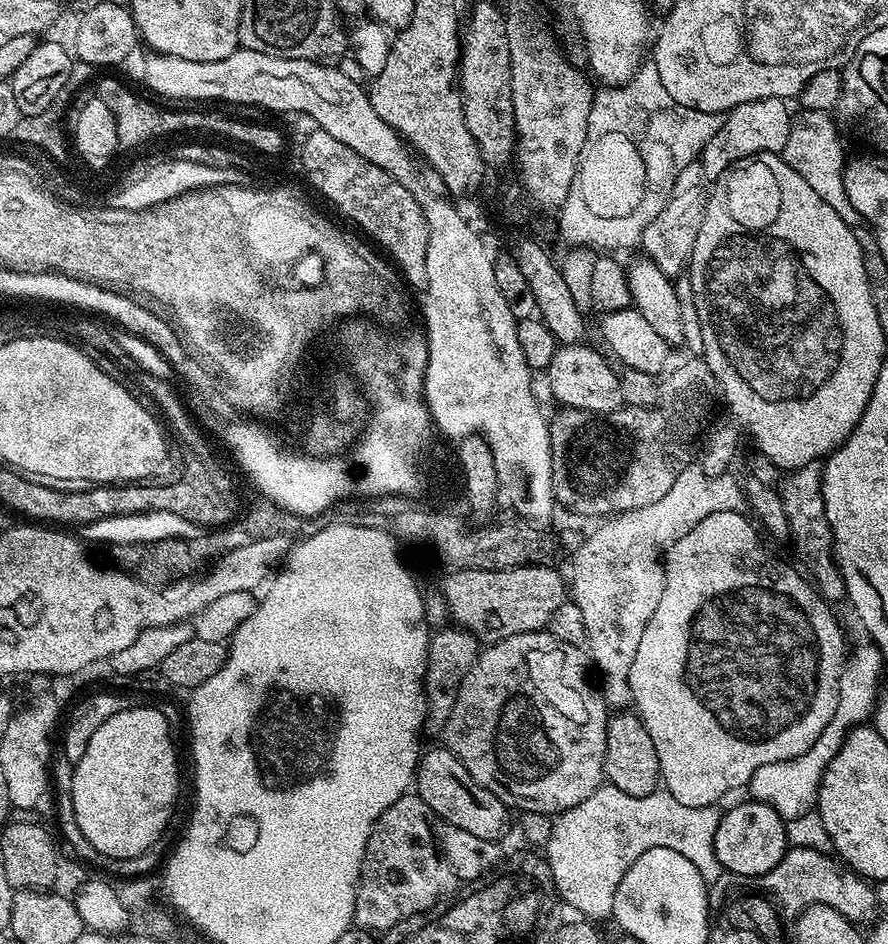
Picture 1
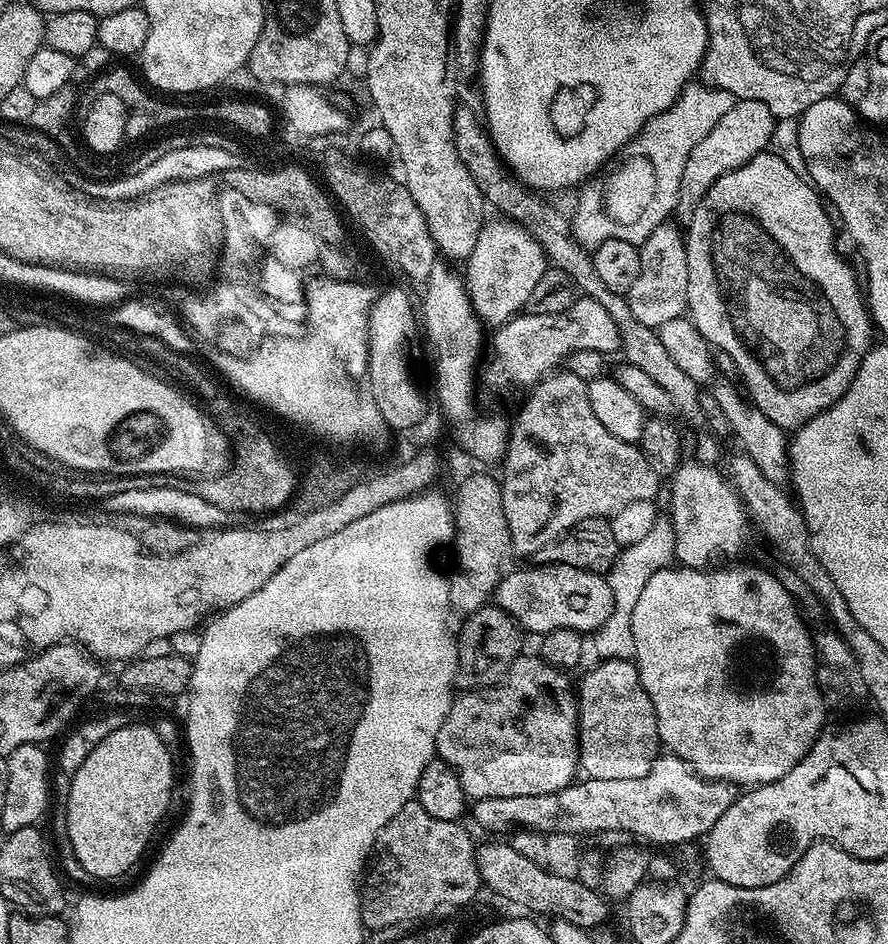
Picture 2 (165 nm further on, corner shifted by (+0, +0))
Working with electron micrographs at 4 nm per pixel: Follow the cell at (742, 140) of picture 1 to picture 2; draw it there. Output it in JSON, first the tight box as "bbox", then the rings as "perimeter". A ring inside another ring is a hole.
{"bbox":[674,100,778,221],"perimeter":[[[737,100],[718,122],[714,122],[714,130],[690,150],[690,158],[686,158],[686,170],[682,170],[682,186],[678,186],[678,202],[674,213],[677,221],[687,221],[704,196],[722,178],[722,174],[730,174],[730,170],[738,170],[738,166],[746,166],[750,158],[765,151],[772,143],[774,126],[778,117],[766,106],[766,102],[757,100]]]}

